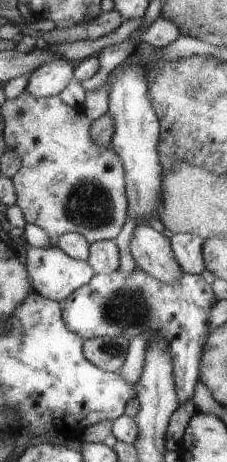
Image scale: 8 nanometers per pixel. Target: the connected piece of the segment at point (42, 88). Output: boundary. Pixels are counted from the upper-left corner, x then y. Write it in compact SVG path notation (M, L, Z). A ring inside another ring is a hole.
M65 56L52 63L46 63L30 74L30 81L25 91L34 97L48 98L60 96L60 93L75 81L77 62Z

